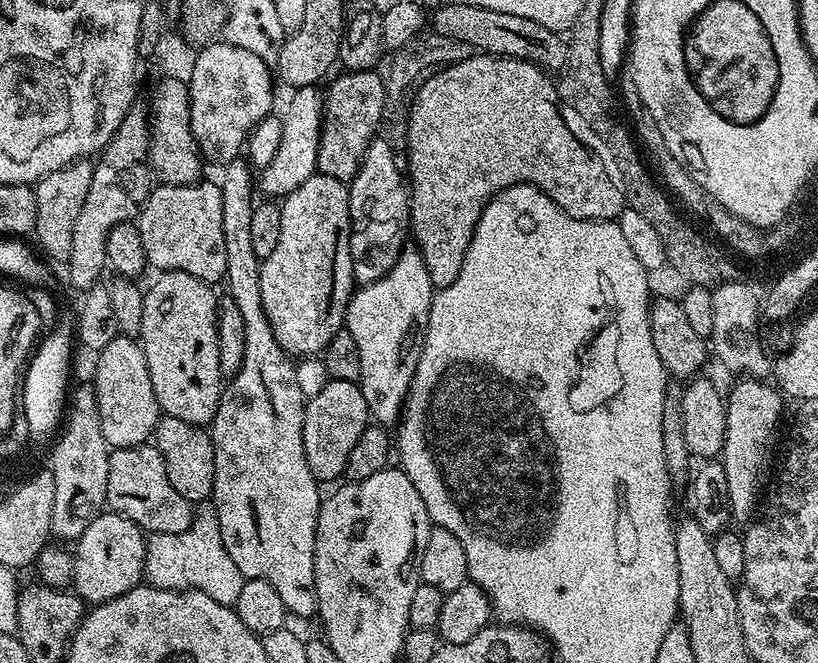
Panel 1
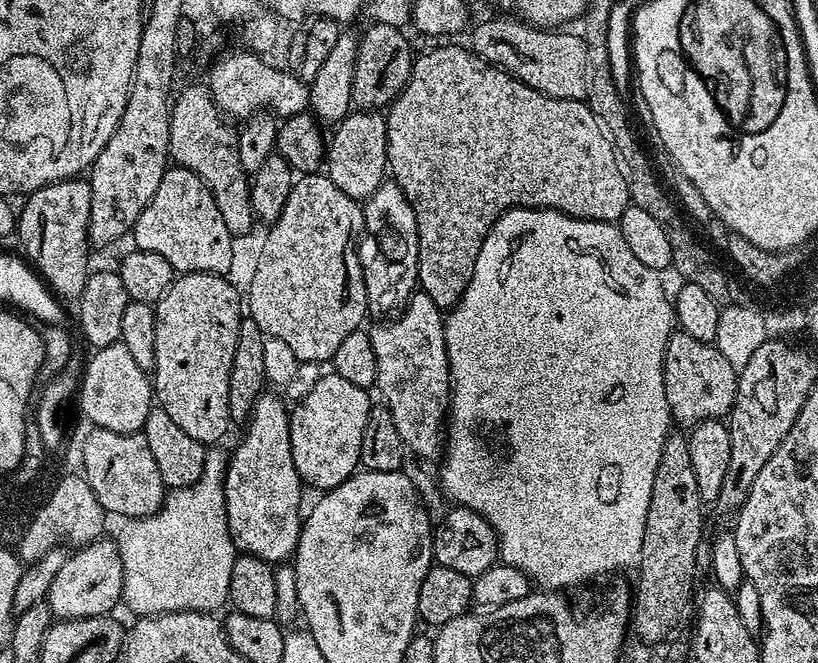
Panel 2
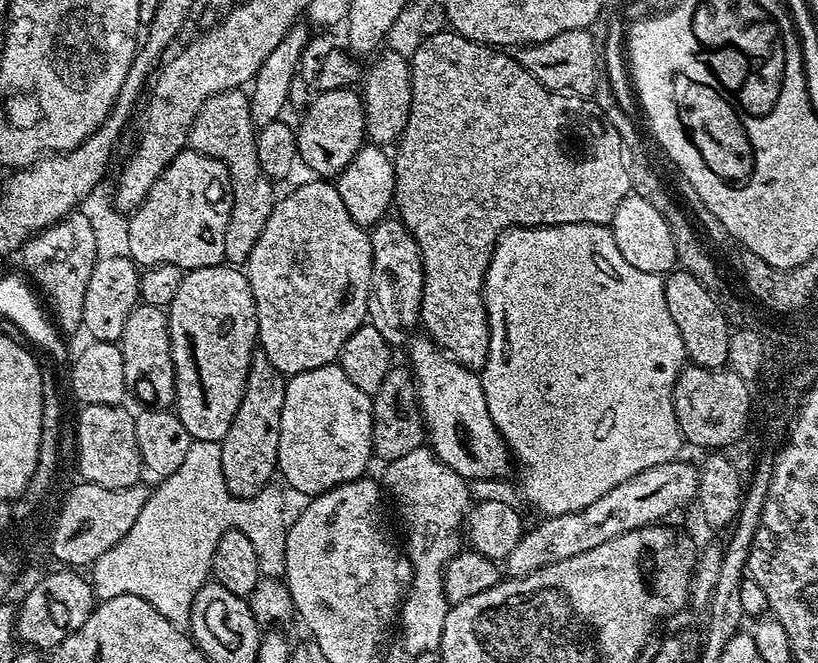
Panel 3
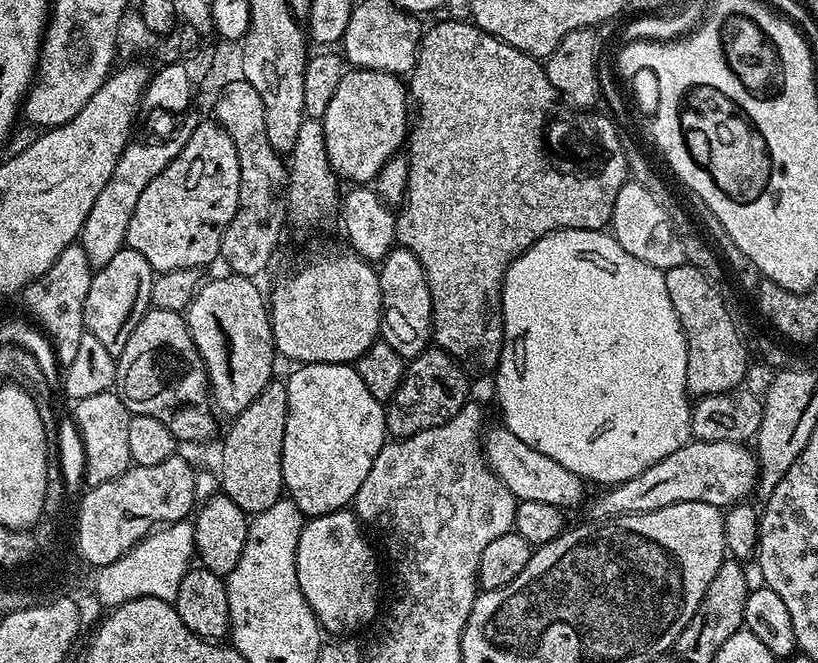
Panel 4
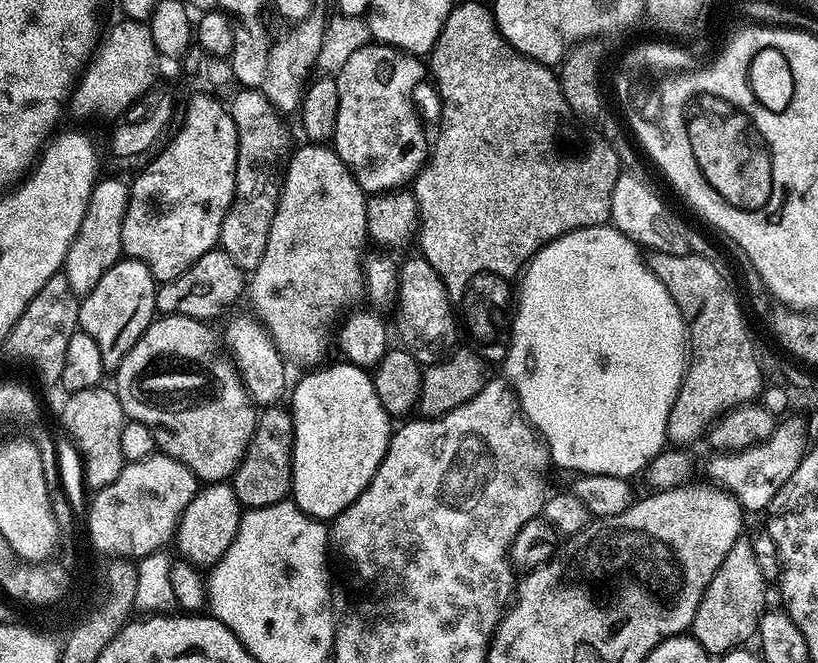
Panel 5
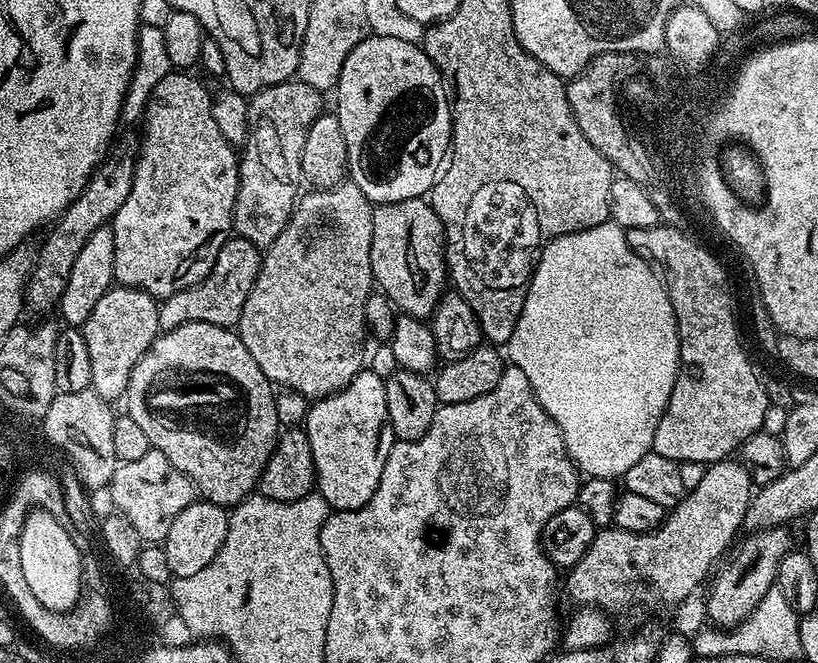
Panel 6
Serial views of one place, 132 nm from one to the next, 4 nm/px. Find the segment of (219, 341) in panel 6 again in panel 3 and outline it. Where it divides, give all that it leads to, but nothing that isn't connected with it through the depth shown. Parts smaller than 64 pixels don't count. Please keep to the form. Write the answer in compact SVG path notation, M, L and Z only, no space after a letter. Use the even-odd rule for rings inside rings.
M137 303L130 318L126 318L126 330L122 330L118 343L124 354L124 371L134 382L134 396L136 392L139 403L168 408L176 399L176 371L172 365L167 311L153 304Z

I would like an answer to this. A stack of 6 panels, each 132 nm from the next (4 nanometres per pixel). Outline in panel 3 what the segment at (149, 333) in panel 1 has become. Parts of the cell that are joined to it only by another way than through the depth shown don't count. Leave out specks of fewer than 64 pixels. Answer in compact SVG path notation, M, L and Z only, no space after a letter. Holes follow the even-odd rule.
M227 263L185 271L182 286L178 286L178 294L174 294L166 311L172 365L176 371L176 417L180 419L182 426L186 426L193 440L219 442L230 430L234 414L238 414L252 357L258 348L260 331L256 321L256 303L248 277L239 267L229 266Z

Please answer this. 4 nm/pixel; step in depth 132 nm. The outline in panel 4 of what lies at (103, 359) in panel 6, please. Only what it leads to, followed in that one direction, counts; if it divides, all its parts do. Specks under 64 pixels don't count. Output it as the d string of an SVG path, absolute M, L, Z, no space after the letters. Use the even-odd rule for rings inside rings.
M127 246L118 250L118 254L114 254L106 266L93 271L90 291L86 294L84 326L87 335L98 338L98 342L102 342L112 356L119 358L123 354L130 334L134 334L134 326L138 326L138 322L142 322L148 313L153 279L150 262L146 262L138 250Z

